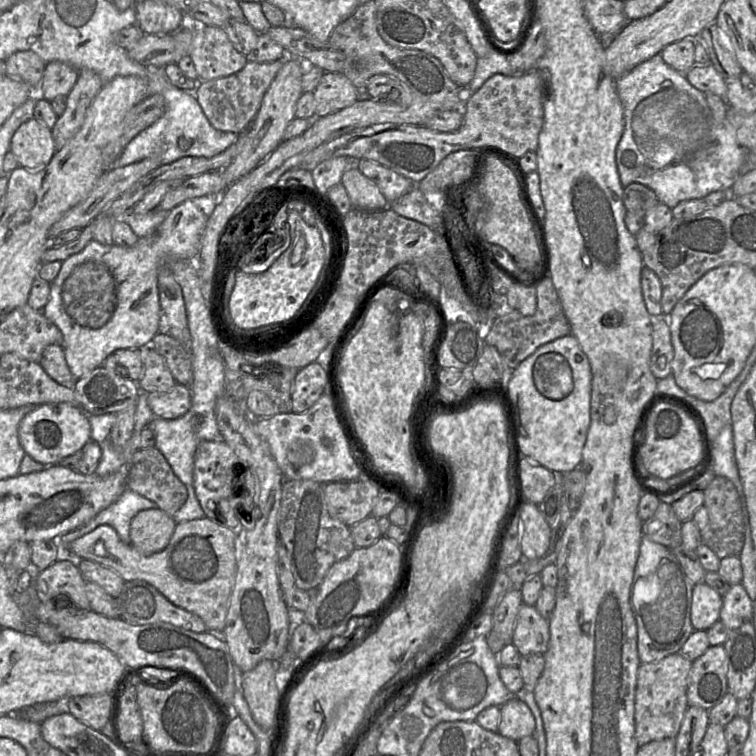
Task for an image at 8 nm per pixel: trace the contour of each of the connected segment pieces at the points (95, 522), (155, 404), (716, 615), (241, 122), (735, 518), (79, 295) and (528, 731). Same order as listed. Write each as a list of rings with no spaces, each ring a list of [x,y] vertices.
[[[127,488],[114,503],[99,512],[90,521],[58,537],[60,555],[69,554],[69,546],[74,540],[90,533],[100,525],[112,526],[120,539],[130,544],[130,524],[134,516],[141,510],[157,507],[153,501]]]
[[[176,383],[166,392],[152,392],[147,395],[150,409],[156,417],[163,419],[179,418],[191,407],[189,386]]]
[[[705,582],[694,584],[691,622],[694,630],[707,631],[720,620],[723,597]]]
[[[284,60],[257,63],[249,61],[239,72],[209,81],[199,81],[196,98],[212,126],[238,135],[246,130],[256,117],[265,93],[283,66]]]
[[[716,476],[703,492],[709,522],[704,529],[700,530],[702,542],[720,559],[729,556],[739,557],[744,546],[745,525],[741,499],[735,485],[725,477]]]
[[[186,200],[168,212],[164,221],[153,234],[146,237],[140,237],[133,246],[126,247],[116,244],[103,245],[96,240],[91,240],[82,251],[71,255],[63,262],[62,268],[57,277],[51,282],[50,297],[43,308],[43,313],[62,333],[63,341],[61,347],[64,350],[67,365],[75,379],[78,380],[93,369],[102,366],[105,359],[119,349],[142,348],[150,345],[154,336],[163,328],[163,316],[157,285],[159,268],[164,264],[170,264],[169,262],[171,262],[171,260],[196,260],[201,249],[201,240],[206,229],[208,218],[209,216],[207,216],[202,208],[200,208],[193,200]]]
[[[516,696],[500,706],[498,733],[516,742],[535,733],[535,719],[531,710]]]

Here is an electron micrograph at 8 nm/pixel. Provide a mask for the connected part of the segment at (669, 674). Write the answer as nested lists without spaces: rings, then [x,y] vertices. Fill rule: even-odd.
[[[675,653],[657,662],[640,664],[634,708],[635,736],[639,747],[651,741],[676,738],[689,707],[687,686],[692,663],[680,653]]]

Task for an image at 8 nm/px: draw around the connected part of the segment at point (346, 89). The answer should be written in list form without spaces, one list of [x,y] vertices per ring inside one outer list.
[[[325,72],[313,94],[316,118],[333,114],[359,100],[359,89],[342,72]]]

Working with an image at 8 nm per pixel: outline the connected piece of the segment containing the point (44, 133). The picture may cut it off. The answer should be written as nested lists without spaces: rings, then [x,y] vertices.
[[[34,117],[22,123],[15,131],[10,151],[22,168],[40,170],[56,152],[52,129]]]

